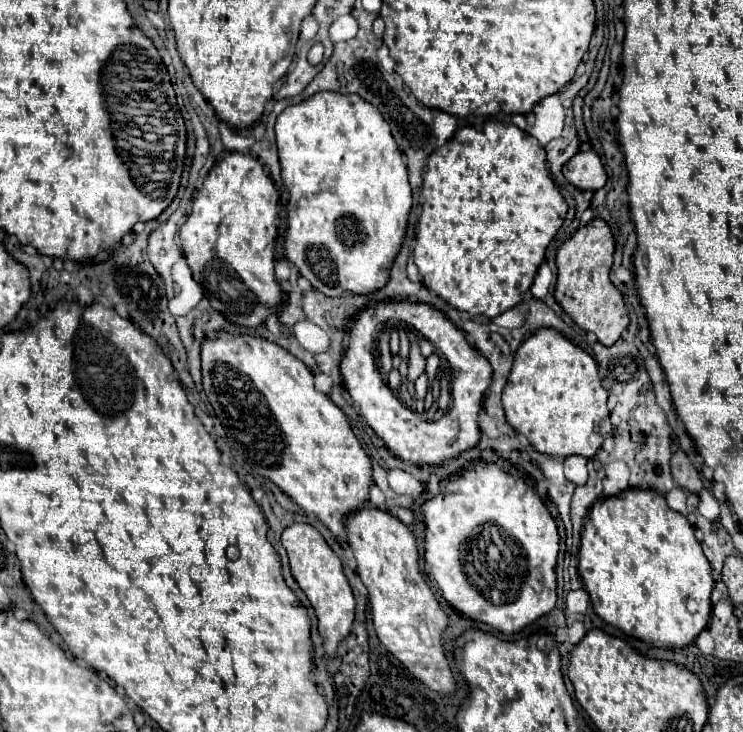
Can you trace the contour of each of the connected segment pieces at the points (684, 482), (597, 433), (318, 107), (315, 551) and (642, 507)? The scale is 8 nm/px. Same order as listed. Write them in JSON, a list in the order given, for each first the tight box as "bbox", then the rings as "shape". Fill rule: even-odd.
[{"bbox":[672,453,704,495],"shape":[[[674,453],[672,455],[672,477],[674,477],[674,483],[680,485],[682,489],[694,493],[694,495],[700,495],[700,491],[704,489],[704,483],[700,479],[700,473],[696,471],[696,467],[690,463],[690,459],[686,457],[686,453]]]},{"bbox":[502,327,612,459],"shape":[[[548,327],[536,329],[536,333],[532,333],[528,339],[522,341],[522,345],[514,355],[512,371],[502,393],[502,405],[508,423],[516,431],[526,435],[536,451],[560,459],[568,455],[594,457],[604,437],[612,431],[610,411],[606,407],[606,401],[608,401],[608,391],[602,387],[596,361],[584,349],[580,349],[578,345],[562,337],[558,331]]]},{"bbox":[276,91,412,297],"shape":[[[320,91],[320,93],[314,93],[312,97],[304,99],[298,105],[286,107],[278,115],[276,143],[278,143],[278,155],[280,155],[280,167],[282,167],[282,181],[290,195],[288,205],[286,205],[286,209],[288,209],[288,229],[286,229],[286,241],[284,241],[286,259],[298,267],[300,275],[304,275],[316,291],[320,291],[328,297],[338,297],[344,291],[370,293],[370,291],[384,287],[388,281],[390,263],[396,257],[396,253],[400,251],[402,237],[404,237],[404,231],[408,225],[408,215],[410,215],[410,207],[412,207],[412,191],[410,191],[410,183],[408,183],[408,169],[402,161],[402,153],[390,133],[386,119],[382,117],[382,113],[374,105],[370,105],[366,99],[362,99],[360,95],[342,95],[342,93],[334,93],[334,91]]]},{"bbox":[282,523,354,659],"shape":[[[294,523],[286,527],[282,533],[282,545],[290,557],[290,569],[294,579],[314,607],[318,619],[318,633],[324,643],[324,653],[328,659],[332,659],[340,647],[340,641],[350,635],[354,623],[354,595],[342,573],[342,563],[338,555],[328,547],[320,531],[312,525]]]},{"bbox":[578,489,714,649],"shape":[[[626,489],[612,497],[600,497],[596,505],[592,505],[590,519],[586,519],[582,531],[578,573],[598,617],[630,637],[638,637],[656,647],[674,649],[692,643],[708,625],[712,609],[710,591],[714,587],[710,563],[704,557],[688,519],[682,513],[672,511],[666,505],[664,495],[654,489]]]}]

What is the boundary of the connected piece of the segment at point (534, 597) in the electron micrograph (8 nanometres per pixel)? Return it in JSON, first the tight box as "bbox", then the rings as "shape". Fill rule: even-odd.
{"bbox":[422,463,558,633],"shape":[[[480,463],[474,469],[464,469],[456,479],[448,479],[442,483],[442,489],[438,493],[438,497],[432,497],[428,501],[422,503],[422,517],[424,517],[424,565],[428,569],[428,575],[436,581],[440,595],[460,613],[464,613],[470,619],[476,619],[480,623],[486,623],[502,633],[518,633],[522,631],[526,625],[530,625],[532,621],[536,621],[538,617],[546,615],[548,611],[552,611],[554,603],[556,603],[556,557],[558,557],[558,527],[556,521],[552,517],[552,513],[548,511],[548,507],[544,505],[544,501],[540,499],[540,495],[536,493],[536,489],[532,485],[528,485],[522,477],[516,479],[512,477],[508,471],[504,471],[502,467],[498,467],[496,463]]]}

